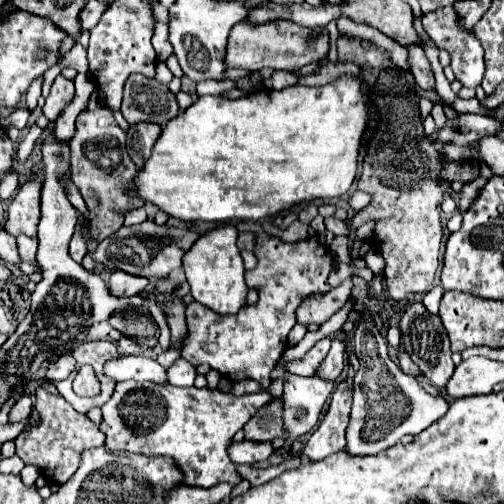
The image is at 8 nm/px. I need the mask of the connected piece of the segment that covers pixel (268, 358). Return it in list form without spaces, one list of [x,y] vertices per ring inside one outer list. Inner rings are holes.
[[[254,224],[254,226],[256,226],[254,232],[258,234],[258,246],[256,246],[258,266],[254,270],[246,272],[246,284],[260,292],[260,300],[254,306],[248,306],[248,304],[242,306],[240,312],[234,316],[218,316],[216,312],[210,312],[210,308],[206,308],[202,304],[196,304],[196,302],[190,304],[188,306],[188,334],[184,340],[182,356],[194,366],[208,364],[234,382],[242,380],[242,378],[250,378],[250,380],[260,382],[262,386],[268,386],[268,382],[270,382],[268,376],[270,376],[274,364],[284,354],[288,332],[296,324],[296,308],[302,304],[302,300],[308,294],[323,294],[323,288],[328,288],[328,277],[334,266],[334,260],[329,252],[318,252],[316,249],[314,252],[295,251],[294,246],[320,246],[316,238],[308,238],[308,240],[300,240],[300,242],[290,244],[290,242],[282,242],[278,236],[266,234],[260,224]]]

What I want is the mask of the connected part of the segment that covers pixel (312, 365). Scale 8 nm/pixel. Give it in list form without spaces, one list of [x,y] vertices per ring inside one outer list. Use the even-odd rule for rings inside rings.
[[[324,338],[324,340],[316,342],[314,348],[302,360],[290,362],[288,370],[298,376],[314,376],[314,372],[318,370],[318,364],[322,364],[328,350],[330,350],[330,338]]]

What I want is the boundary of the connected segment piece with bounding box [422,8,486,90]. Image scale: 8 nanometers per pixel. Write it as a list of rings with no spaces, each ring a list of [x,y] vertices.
[[[440,8],[440,10],[434,10],[434,12],[428,12],[422,16],[422,26],[426,30],[426,34],[434,40],[436,46],[442,46],[450,52],[452,56],[452,70],[456,74],[456,80],[462,82],[464,88],[478,88],[482,84],[482,76],[484,76],[484,48],[480,46],[480,42],[464,32],[460,26],[458,26],[458,16],[454,12],[454,8]]]

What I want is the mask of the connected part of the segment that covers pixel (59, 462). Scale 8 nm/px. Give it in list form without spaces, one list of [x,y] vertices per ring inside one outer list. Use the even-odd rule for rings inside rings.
[[[44,382],[36,388],[36,408],[40,414],[40,426],[30,432],[22,432],[14,440],[16,454],[26,464],[38,466],[42,476],[46,476],[50,482],[64,484],[76,472],[76,468],[80,464],[80,452],[86,448],[102,446],[104,436],[98,430],[98,426],[92,420],[88,420],[86,414],[76,412],[72,408],[72,404],[68,404],[60,396],[60,392],[56,390],[56,386],[52,382]]]

